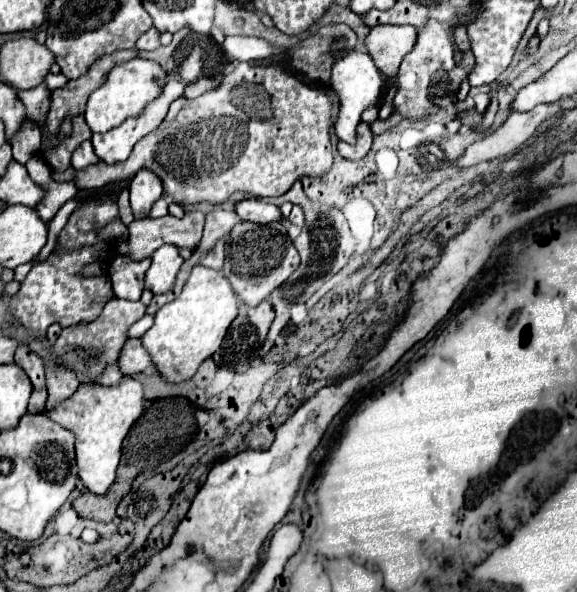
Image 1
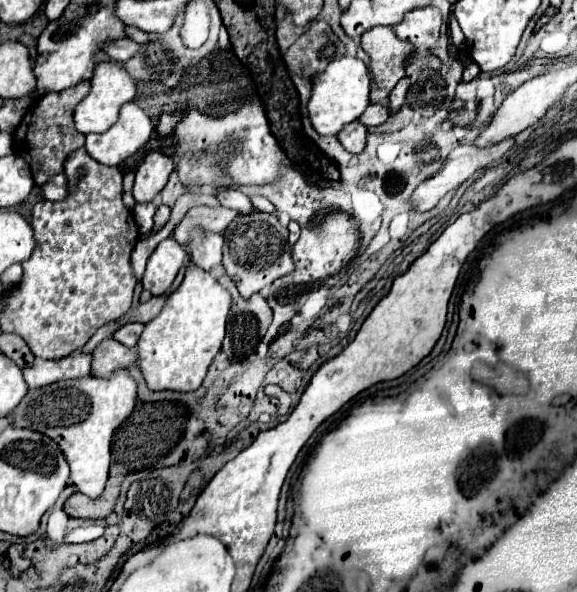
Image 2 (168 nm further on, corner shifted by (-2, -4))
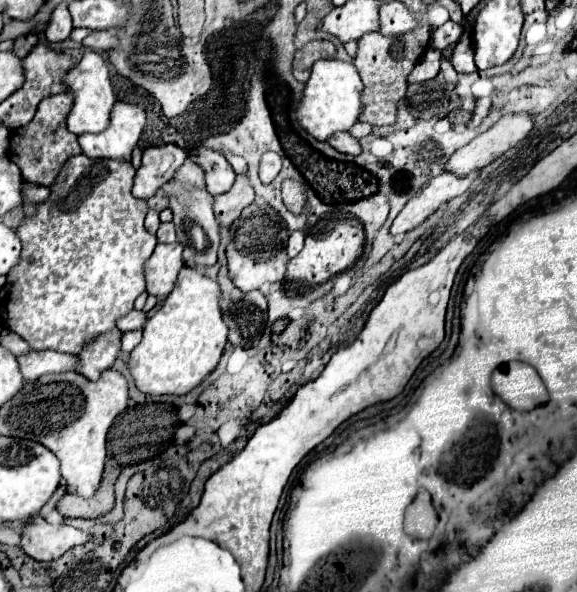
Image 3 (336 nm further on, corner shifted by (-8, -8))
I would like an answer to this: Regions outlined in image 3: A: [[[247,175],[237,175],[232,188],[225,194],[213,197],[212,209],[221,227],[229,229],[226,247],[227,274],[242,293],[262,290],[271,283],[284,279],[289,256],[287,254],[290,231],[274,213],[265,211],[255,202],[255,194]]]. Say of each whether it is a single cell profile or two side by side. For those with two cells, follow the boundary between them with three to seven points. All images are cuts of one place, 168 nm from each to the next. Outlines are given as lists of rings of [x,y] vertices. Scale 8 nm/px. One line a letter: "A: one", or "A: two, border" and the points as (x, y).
A: two, border (253, 203), (250, 203), (239, 214), (229, 228)

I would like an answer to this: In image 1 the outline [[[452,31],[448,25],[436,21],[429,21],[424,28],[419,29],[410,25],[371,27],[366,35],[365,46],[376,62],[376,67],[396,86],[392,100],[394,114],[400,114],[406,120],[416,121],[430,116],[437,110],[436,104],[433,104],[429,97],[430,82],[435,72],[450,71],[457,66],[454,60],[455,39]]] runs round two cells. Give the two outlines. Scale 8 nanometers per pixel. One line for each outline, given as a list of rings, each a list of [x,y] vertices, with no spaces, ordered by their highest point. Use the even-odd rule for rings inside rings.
[[[429,21],[424,28],[418,29],[417,42],[403,58],[397,75],[391,79],[396,86],[396,93],[392,100],[394,114],[400,114],[406,120],[422,120],[437,110],[436,104],[432,103],[429,97],[430,82],[435,72],[450,71],[456,68],[454,60],[455,39],[453,29],[448,25],[442,25],[436,21]]]
[[[377,25],[366,35],[365,46],[383,76],[392,79],[403,58],[412,52],[417,36],[414,26]]]

